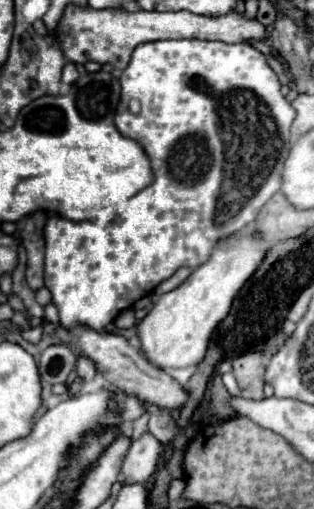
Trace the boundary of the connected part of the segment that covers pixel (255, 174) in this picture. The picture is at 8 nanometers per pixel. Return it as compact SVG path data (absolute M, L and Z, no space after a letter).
M200 39L144 43L134 49L120 85L122 97L114 123L124 137L144 147L154 181L134 197L108 203L92 221L72 223L58 215L48 219L44 283L58 307L62 327L86 323L94 331L104 331L124 309L172 277L178 267L202 265L218 239L252 223L270 197L280 191L282 167L290 153L290 125L296 111L280 93L280 81L266 57L250 43Z

